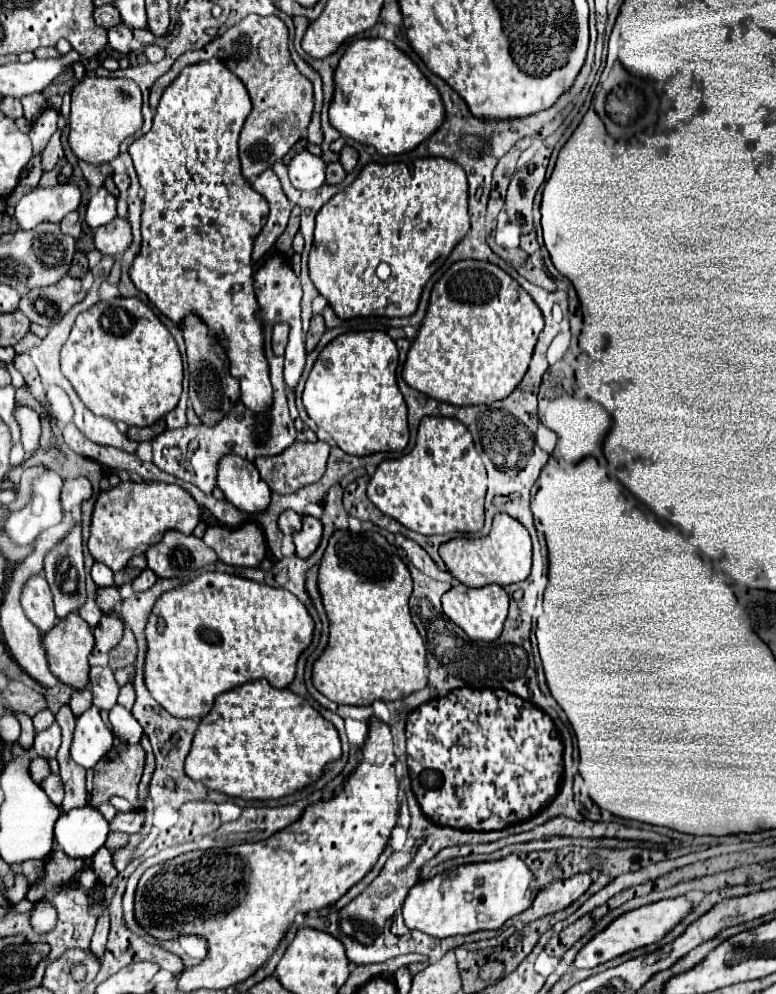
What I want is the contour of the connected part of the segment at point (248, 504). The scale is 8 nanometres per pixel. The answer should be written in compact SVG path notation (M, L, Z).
M228 454L226 458L220 460L218 464L218 488L224 492L226 500L234 504L238 510L248 512L248 514L260 514L270 506L270 488L268 484L260 478L256 466L252 462L246 462L244 458L238 458L234 454Z

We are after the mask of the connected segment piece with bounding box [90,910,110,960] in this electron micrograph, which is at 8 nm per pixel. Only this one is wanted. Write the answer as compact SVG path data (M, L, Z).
M104 910L104 914L98 918L96 932L94 932L94 938L92 938L92 944L90 944L90 952L92 952L98 960L104 956L108 930L110 930L110 918L108 918L108 910Z

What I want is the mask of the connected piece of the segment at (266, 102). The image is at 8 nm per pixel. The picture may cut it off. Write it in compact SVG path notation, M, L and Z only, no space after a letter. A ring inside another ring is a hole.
M250 14L242 22L214 38L214 42L206 44L202 50L182 54L174 62L174 66L162 78L158 78L158 82L154 82L150 92L150 108L154 110L158 106L162 92L166 90L166 86L172 84L172 80L182 72L184 66L206 60L206 54L218 56L230 68L230 72L234 72L244 82L252 98L252 112L240 132L242 174L250 180L272 168L274 162L282 160L288 150L306 136L306 128L314 110L312 82L298 72L290 56L286 24L278 16Z

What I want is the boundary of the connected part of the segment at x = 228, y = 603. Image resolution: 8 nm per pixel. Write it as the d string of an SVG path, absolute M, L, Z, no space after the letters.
M204 572L202 576L198 576L196 580L170 590L166 594L162 594L162 598L158 598L158 602L154 604L154 610L150 614L148 626L146 626L146 642L148 642L148 652L146 652L146 664L144 664L144 680L146 686L152 694L152 698L164 708L168 710L172 716L176 718L192 718L192 720L200 720L204 718L212 706L218 694L228 692L240 684L246 682L254 682L254 680L262 680L266 678L270 682L270 686L274 688L288 688L296 676L296 662L300 658L300 654L310 646L312 642L312 634L314 634L314 620L308 614L306 606L288 590L284 588L274 588L274 586L266 586L266 584L258 584L254 580L246 580L240 576L232 576L232 574L222 574L222 572Z

